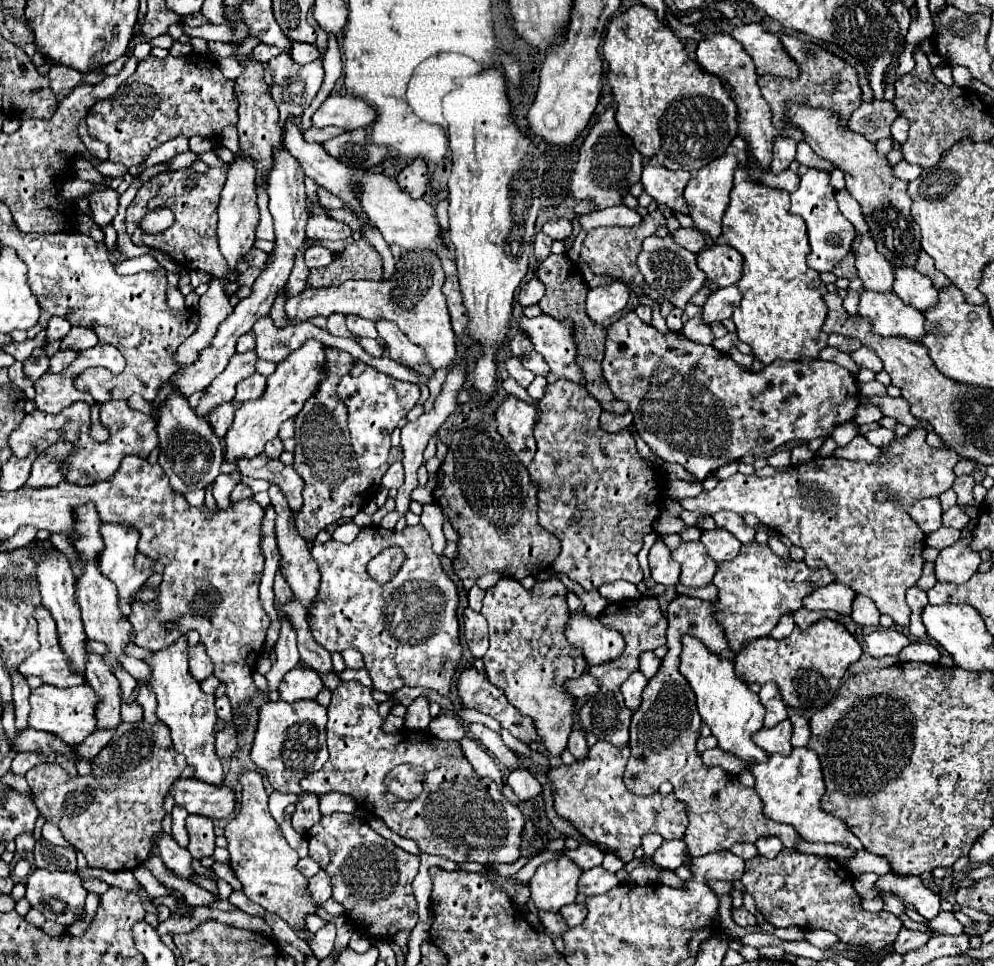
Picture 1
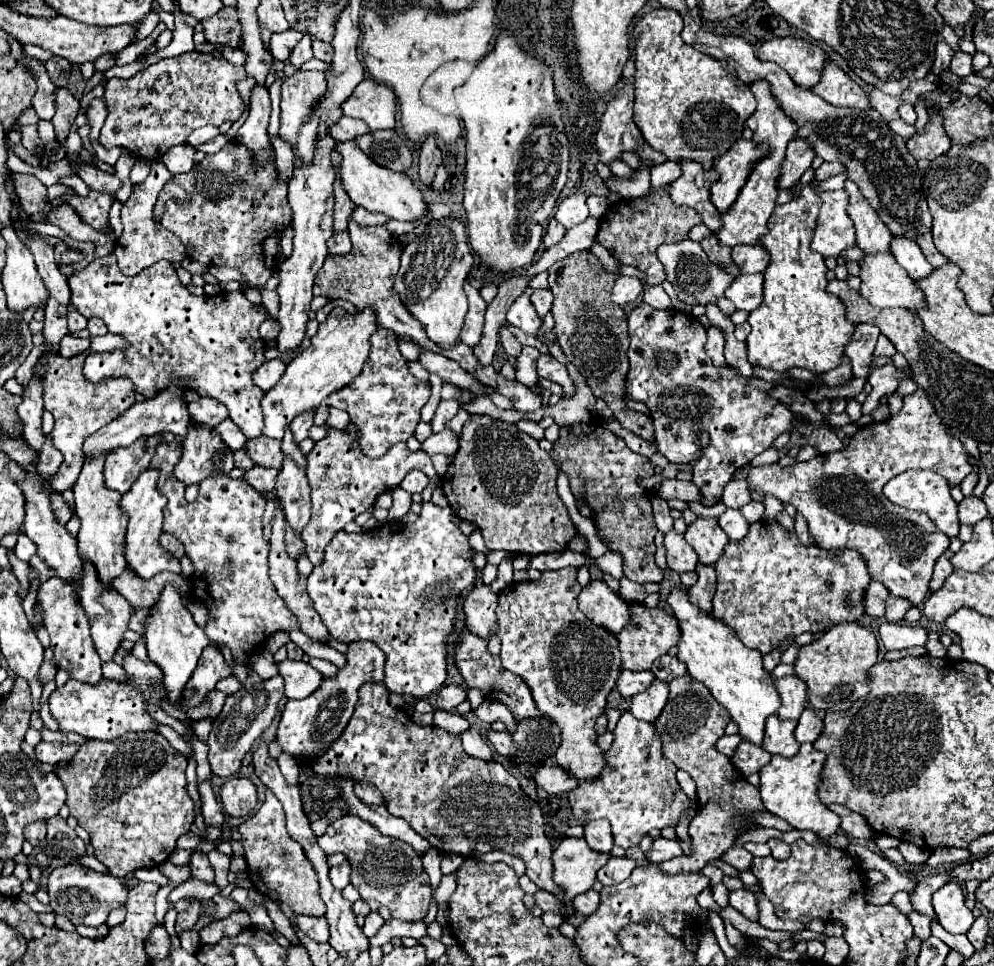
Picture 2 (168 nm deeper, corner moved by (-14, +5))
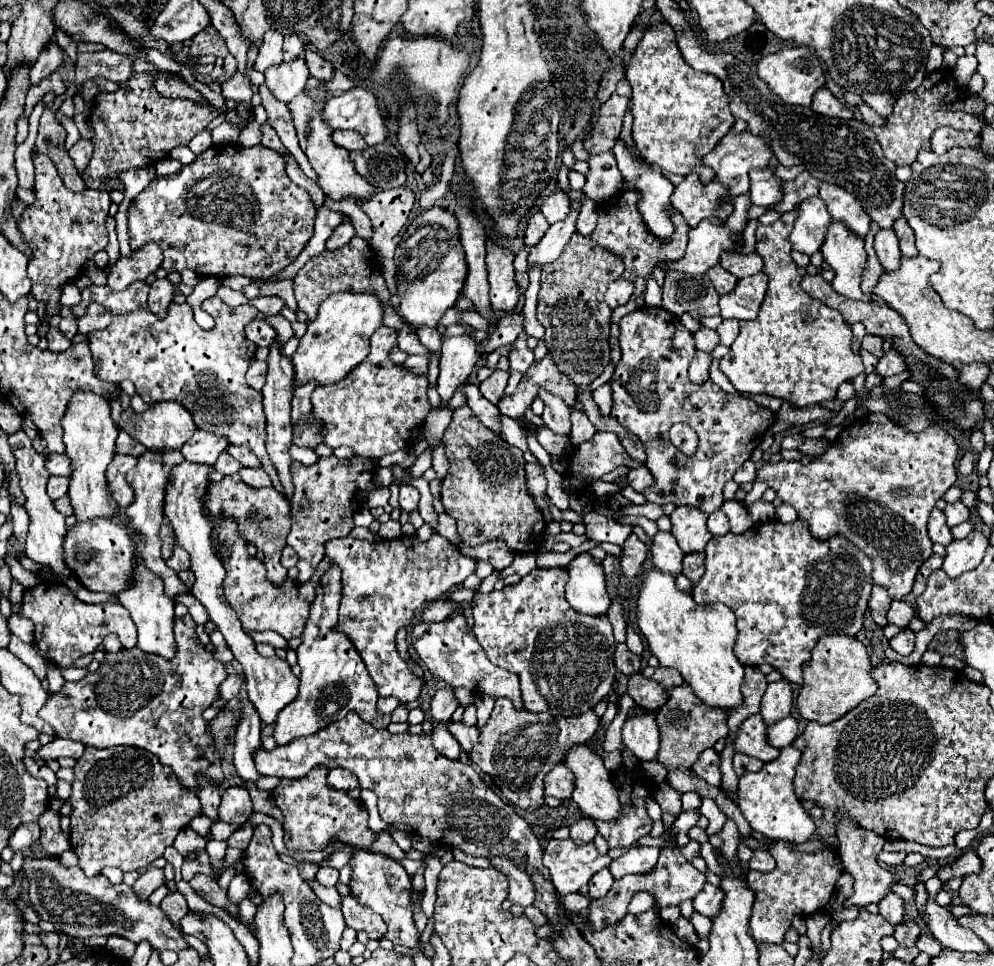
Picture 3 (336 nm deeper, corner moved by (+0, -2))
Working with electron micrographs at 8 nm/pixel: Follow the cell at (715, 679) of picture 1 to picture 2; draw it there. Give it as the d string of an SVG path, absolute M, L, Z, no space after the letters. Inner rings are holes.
M673 587L669 591L667 603L673 617L679 623L681 639L677 643L677 659L683 661L689 669L689 675L709 687L713 697L727 707L733 721L739 725L739 735L755 745L763 741L765 719L777 713L781 701L775 689L773 677L763 669L761 653L747 649L737 633L721 619L715 619L711 613L699 611L691 601L689 593L683 587Z

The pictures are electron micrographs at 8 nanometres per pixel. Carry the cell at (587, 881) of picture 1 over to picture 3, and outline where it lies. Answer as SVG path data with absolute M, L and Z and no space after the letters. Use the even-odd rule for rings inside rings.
M607 868L599 870L599 872L589 880L589 898L601 898L601 896L605 896L605 894L611 890L613 882L615 882L615 878L613 878L613 874L611 874Z

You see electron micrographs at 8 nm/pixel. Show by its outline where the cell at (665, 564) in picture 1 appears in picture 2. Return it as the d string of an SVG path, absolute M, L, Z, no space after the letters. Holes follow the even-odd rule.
M675 529L665 535L665 549L667 549L667 567L671 571L677 571L677 573L695 571L699 561L697 553Z

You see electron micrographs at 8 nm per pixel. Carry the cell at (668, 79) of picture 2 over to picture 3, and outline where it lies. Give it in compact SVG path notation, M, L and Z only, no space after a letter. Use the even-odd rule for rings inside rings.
M667 22L647 28L625 68L625 76L633 92L633 142L639 156L665 172L681 176L697 172L701 182L707 184L713 180L715 172L703 166L701 158L711 152L735 124L721 80L713 74L693 70L683 60L675 44L675 32Z

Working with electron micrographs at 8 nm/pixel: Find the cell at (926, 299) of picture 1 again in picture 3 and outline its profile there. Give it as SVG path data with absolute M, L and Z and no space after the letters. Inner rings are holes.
M879 230L875 234L875 252L885 272L893 272L901 266L901 250L897 244L897 236L893 230Z

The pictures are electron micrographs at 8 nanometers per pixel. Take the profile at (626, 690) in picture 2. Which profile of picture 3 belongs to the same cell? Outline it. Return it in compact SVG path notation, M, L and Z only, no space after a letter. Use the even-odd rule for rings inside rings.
M633 674L629 678L627 694L635 700L637 706L643 706L645 710L657 710L667 700L667 690L643 674Z

